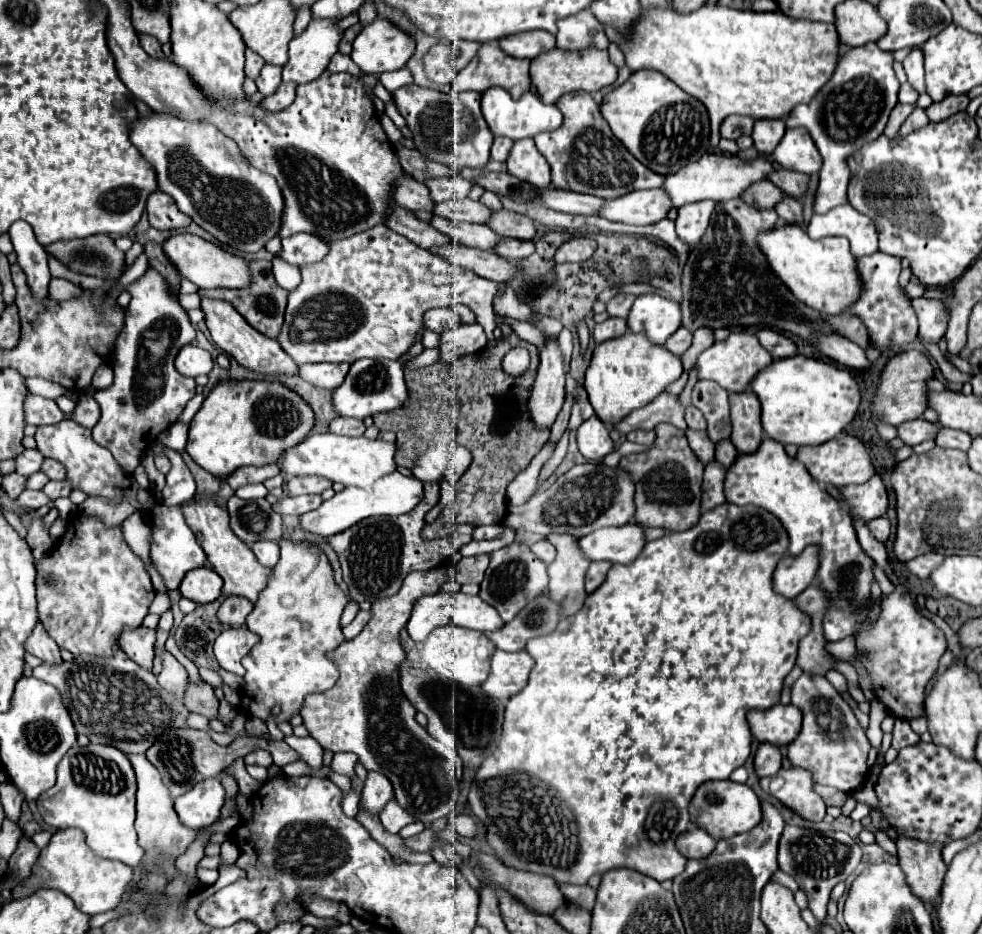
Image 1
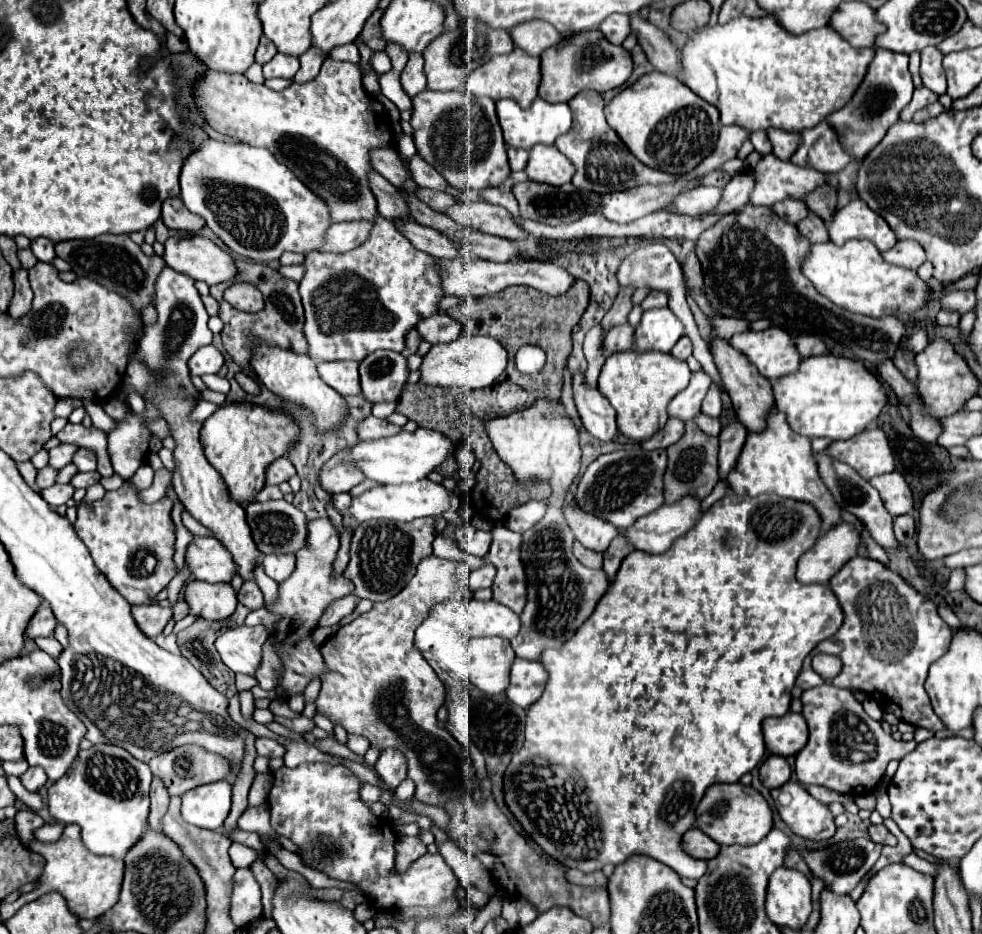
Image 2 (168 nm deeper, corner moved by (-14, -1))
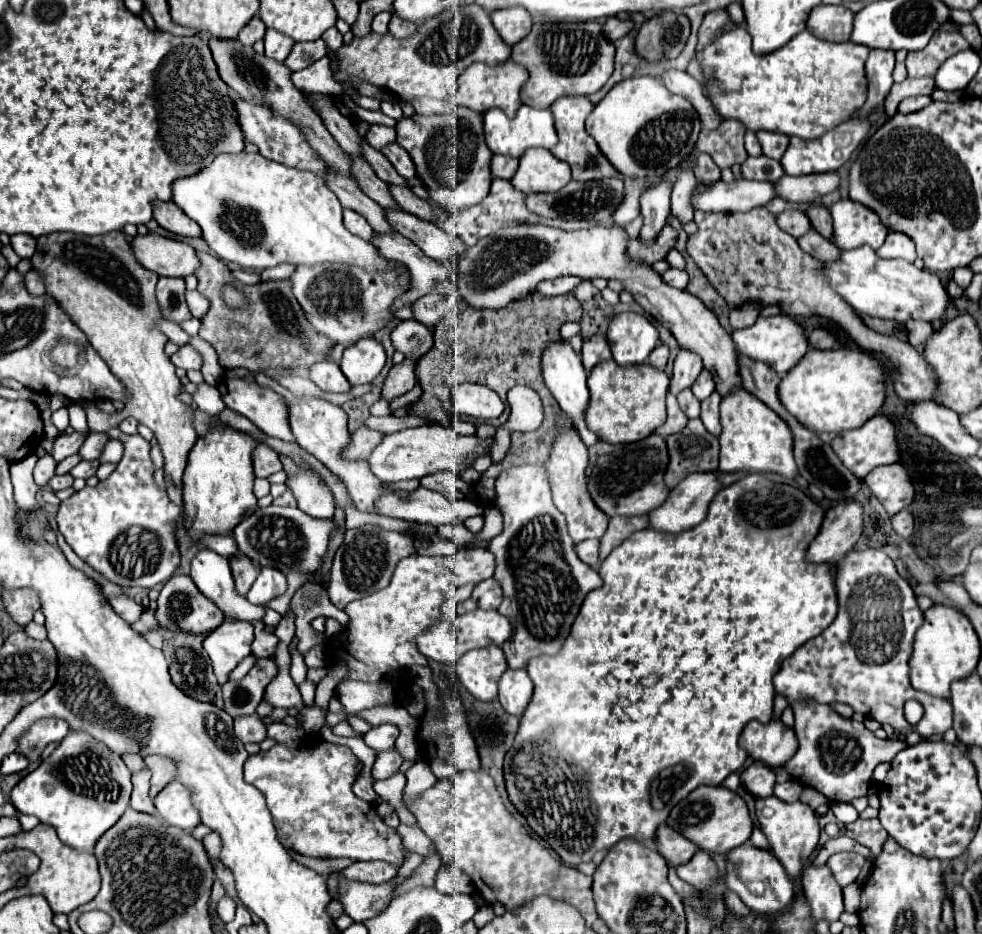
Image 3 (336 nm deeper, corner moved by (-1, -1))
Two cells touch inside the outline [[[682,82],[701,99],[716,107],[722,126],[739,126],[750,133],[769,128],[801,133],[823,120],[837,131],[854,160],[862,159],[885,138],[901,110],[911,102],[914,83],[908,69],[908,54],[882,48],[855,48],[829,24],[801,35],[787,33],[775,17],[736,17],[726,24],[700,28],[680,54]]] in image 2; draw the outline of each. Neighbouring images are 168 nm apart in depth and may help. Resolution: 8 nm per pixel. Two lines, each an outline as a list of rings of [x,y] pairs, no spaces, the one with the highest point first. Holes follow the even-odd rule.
[[[736,17],[726,24],[700,28],[692,34],[680,54],[682,82],[701,99],[716,107],[722,126],[739,126],[750,133],[769,128],[801,133],[815,127],[828,115],[845,107],[867,73],[876,48],[855,48],[829,24],[801,35],[787,33],[775,17]]]
[[[876,48],[875,57],[851,101],[827,116],[827,123],[837,131],[846,151],[853,154],[854,160],[864,158],[885,138],[889,128],[900,120],[901,110],[911,102],[914,83],[908,62],[908,54]]]

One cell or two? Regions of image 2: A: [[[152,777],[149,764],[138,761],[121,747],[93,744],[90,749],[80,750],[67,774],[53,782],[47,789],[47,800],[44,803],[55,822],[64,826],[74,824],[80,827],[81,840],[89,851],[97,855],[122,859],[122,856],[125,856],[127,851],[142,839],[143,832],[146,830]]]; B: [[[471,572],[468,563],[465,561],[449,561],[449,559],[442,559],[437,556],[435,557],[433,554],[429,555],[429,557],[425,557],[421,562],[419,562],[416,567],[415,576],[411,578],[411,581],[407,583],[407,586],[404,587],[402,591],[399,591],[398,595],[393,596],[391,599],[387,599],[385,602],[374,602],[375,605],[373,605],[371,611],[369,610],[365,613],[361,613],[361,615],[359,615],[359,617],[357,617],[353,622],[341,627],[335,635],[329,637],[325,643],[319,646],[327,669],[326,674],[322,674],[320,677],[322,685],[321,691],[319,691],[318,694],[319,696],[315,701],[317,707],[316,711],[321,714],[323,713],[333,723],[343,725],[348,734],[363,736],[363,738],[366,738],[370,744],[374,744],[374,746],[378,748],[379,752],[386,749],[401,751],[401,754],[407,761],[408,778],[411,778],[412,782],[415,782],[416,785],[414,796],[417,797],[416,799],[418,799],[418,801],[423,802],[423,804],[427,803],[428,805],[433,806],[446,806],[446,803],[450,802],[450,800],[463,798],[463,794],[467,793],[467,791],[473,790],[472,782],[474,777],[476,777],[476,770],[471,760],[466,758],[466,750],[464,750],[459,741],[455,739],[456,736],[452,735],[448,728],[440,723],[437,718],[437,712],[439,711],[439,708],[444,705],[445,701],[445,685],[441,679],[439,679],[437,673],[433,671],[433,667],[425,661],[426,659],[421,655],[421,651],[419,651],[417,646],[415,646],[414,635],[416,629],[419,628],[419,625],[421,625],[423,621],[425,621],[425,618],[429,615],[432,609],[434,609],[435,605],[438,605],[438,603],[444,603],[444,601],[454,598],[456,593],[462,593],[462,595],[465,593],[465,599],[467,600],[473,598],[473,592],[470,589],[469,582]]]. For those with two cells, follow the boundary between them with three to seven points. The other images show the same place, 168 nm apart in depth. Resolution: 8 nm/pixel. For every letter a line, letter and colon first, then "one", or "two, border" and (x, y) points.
A: one
B: one

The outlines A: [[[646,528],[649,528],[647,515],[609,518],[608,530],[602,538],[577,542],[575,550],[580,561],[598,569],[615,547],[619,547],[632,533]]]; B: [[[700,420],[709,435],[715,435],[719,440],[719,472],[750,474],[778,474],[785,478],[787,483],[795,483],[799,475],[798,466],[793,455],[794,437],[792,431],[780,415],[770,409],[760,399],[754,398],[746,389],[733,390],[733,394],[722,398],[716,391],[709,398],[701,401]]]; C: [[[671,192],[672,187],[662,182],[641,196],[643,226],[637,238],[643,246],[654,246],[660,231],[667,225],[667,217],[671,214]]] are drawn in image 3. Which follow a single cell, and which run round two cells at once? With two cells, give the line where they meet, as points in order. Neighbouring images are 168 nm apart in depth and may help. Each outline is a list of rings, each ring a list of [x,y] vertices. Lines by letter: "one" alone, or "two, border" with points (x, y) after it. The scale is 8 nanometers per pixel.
A: two, border (599, 538), (598, 560), (594, 565), (595, 567)
B: two, border (722, 398), (719, 406), (721, 432), (716, 436)
C: one

